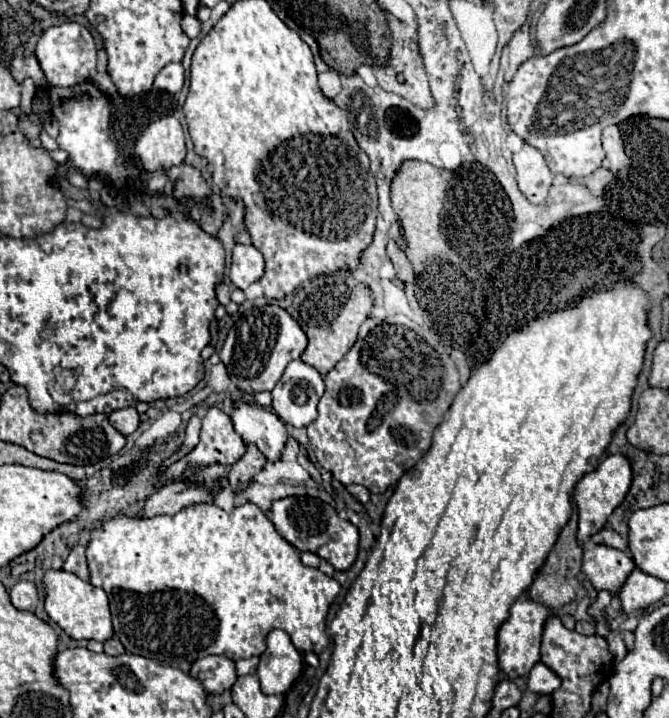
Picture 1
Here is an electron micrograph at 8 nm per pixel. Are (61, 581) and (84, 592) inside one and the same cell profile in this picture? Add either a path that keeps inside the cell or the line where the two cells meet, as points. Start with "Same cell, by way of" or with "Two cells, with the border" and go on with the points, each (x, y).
Same cell, by way of (66, 580)

